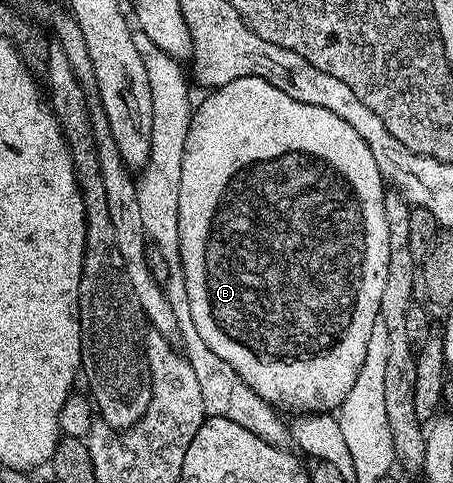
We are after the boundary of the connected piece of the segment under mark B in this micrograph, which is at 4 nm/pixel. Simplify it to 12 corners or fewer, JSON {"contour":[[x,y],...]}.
{"contour":[[252,76],[194,109],[197,334],[334,413],[390,258],[333,110]]}

